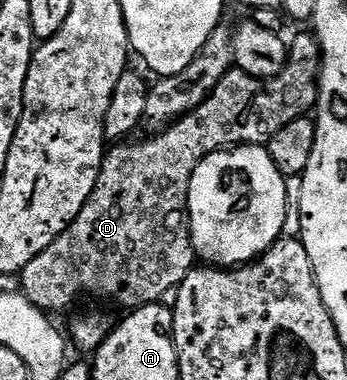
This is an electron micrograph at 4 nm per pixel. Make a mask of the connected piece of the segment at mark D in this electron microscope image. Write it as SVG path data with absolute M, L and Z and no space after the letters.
M309 31L306 32L300 33L294 41L292 39L289 41L284 70L280 74L276 74L271 80L261 80L255 76L249 76L246 72L231 70L228 74L224 74L224 78L220 78L220 82L212 90L210 97L200 106L196 106L196 110L192 110L188 115L175 120L173 124L155 131L158 132L155 136L150 136L147 140L140 141L139 144L122 142L117 146L111 147L103 159L102 169L98 175L96 186L92 190L88 202L84 202L80 214L76 214L74 221L47 248L40 254L36 254L36 258L32 258L32 262L28 262L28 266L22 268L20 273L20 291L22 295L28 297L37 308L47 314L55 314L54 312L62 312L65 308L72 307L81 296L95 296L98 300L111 300L112 303L126 308L122 310L133 310L142 308L146 304L157 304L163 298L166 298L162 296L168 295L167 297L169 297L196 264L194 243L190 241L190 221L188 219L190 183L192 182L192 174L196 170L196 166L200 166L200 162L206 156L211 156L212 153L220 152L227 148L244 144L269 145L272 134L276 134L276 130L280 130L283 126L288 126L288 122L296 122L296 118L313 113L314 103L318 100L318 87L320 87L318 69L322 66L322 47L318 44L317 36Z

